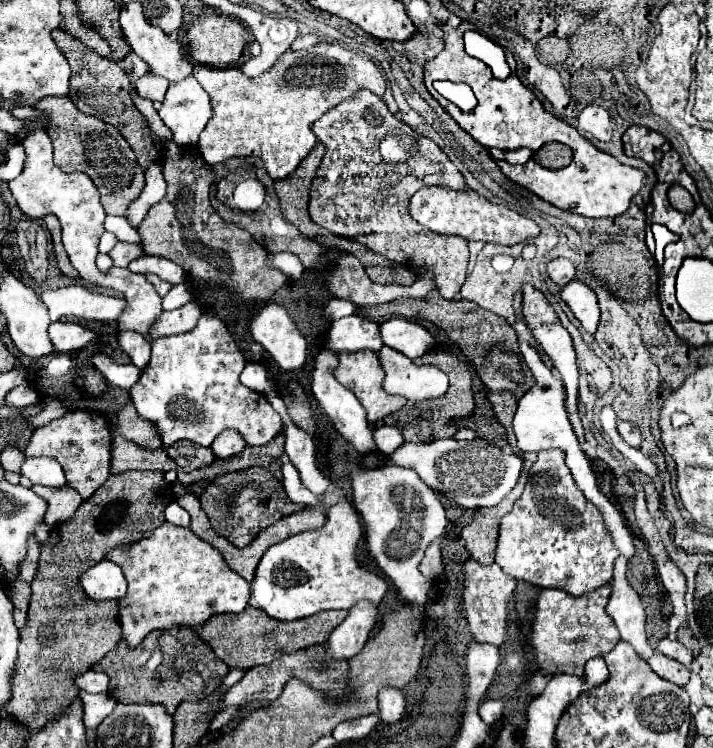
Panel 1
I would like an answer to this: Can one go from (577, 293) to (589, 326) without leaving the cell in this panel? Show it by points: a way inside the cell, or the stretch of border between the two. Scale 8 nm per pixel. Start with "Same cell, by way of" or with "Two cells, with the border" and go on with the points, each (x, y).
Same cell, by way of (590, 313)

